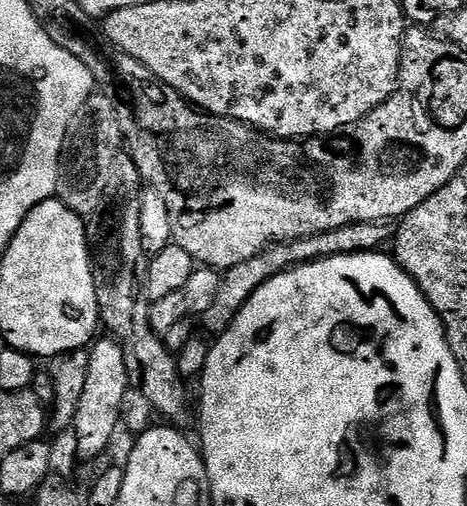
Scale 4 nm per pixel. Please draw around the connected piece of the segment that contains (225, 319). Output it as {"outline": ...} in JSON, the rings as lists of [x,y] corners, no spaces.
{"outline":[[[361,222],[344,228],[336,228],[332,232],[320,232],[316,236],[308,236],[291,242],[276,242],[273,246],[265,246],[252,260],[244,260],[244,264],[236,264],[231,270],[221,275],[222,283],[216,292],[216,300],[212,300],[212,308],[200,316],[200,326],[210,336],[222,334],[232,324],[232,320],[240,312],[240,308],[263,286],[269,278],[275,278],[285,270],[294,266],[303,266],[305,262],[319,262],[332,256],[348,256],[349,254],[369,254],[391,241],[392,226],[390,222]]]}

